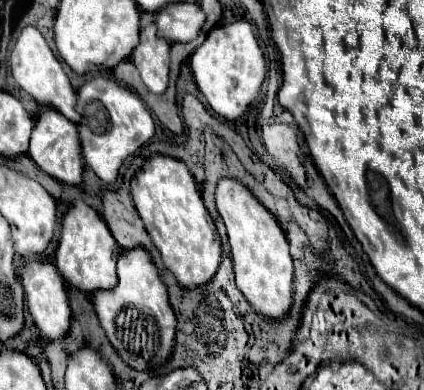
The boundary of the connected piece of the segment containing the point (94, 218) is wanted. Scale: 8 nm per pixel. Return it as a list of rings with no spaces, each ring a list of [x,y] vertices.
[[[82,199],[74,201],[74,205],[66,211],[62,219],[60,243],[56,251],[56,267],[64,275],[64,279],[84,293],[92,293],[94,289],[112,289],[112,285],[116,285],[118,255],[120,245],[114,241],[102,217]]]

